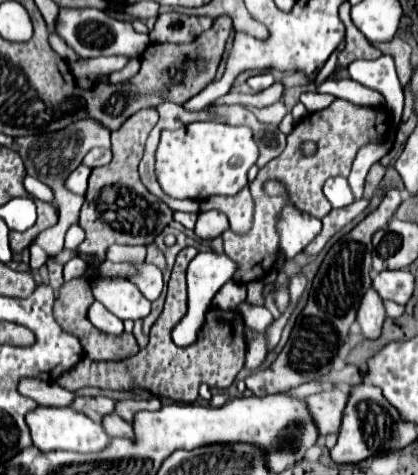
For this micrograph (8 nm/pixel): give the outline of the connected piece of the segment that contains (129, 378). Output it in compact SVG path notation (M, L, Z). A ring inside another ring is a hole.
M184 248L176 256L176 264L172 268L172 276L168 282L168 294L162 314L152 326L150 342L146 348L142 348L136 356L120 360L120 362L92 362L88 358L82 358L76 368L70 368L58 378L58 384L70 392L76 392L84 386L98 386L108 390L132 390L132 388L144 388L160 398L170 398L174 402L194 402L198 398L198 386L206 382L210 388L224 390L228 388L236 374L244 366L244 354L246 354L246 336L244 336L244 324L242 318L234 312L228 316L222 316L222 310L210 308L206 312L206 322L200 330L200 336L196 344L188 348L180 348L172 342L170 330L176 326L176 322L186 314L186 268L190 260L194 258L196 248Z

